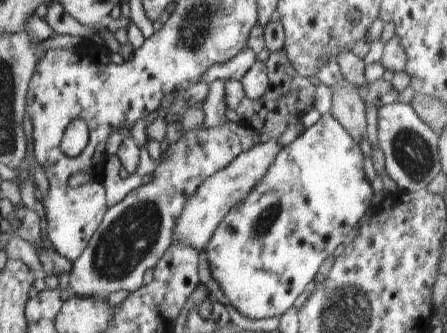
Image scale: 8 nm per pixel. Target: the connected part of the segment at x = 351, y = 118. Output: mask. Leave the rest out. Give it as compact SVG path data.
M345 78L341 83L331 87L333 92L333 105L331 115L345 127L345 131L361 143L361 139L367 140L366 105L359 97L357 88Z

